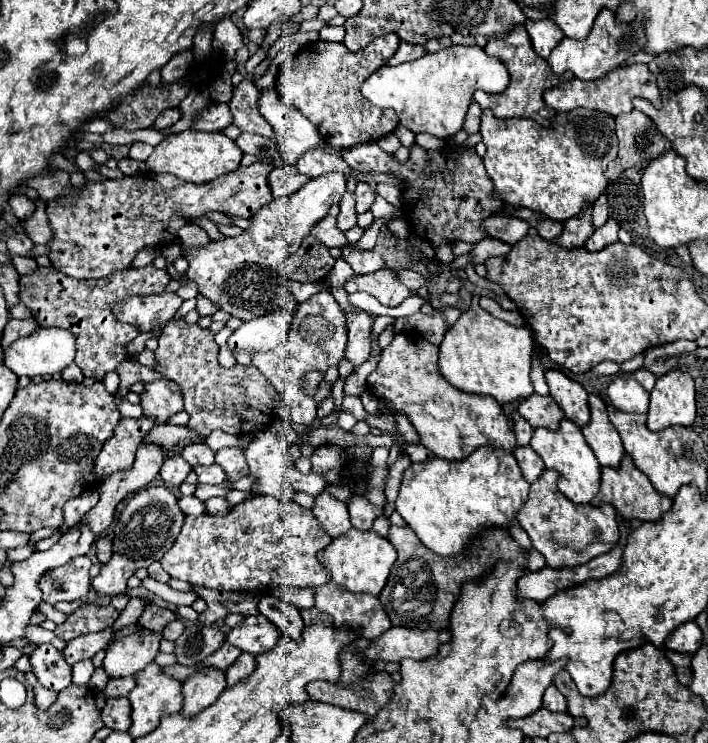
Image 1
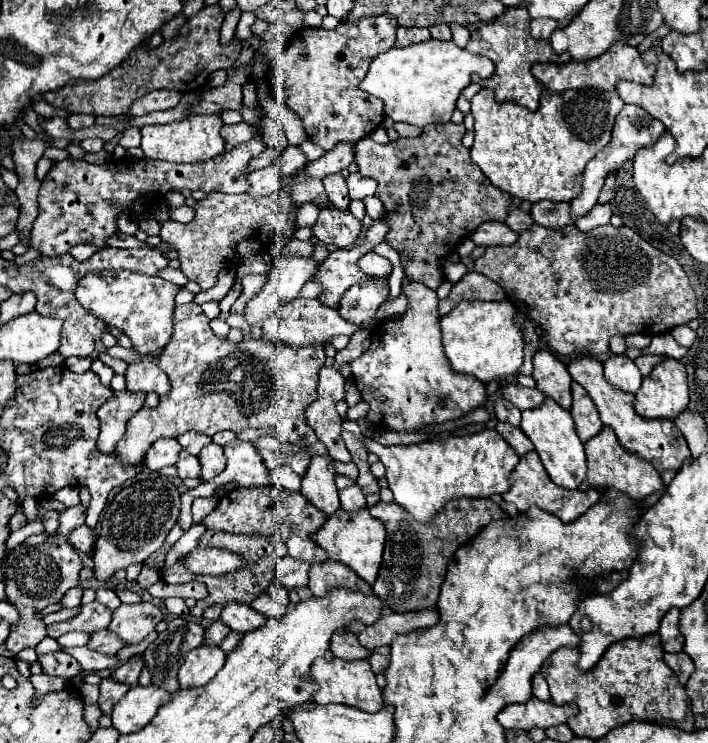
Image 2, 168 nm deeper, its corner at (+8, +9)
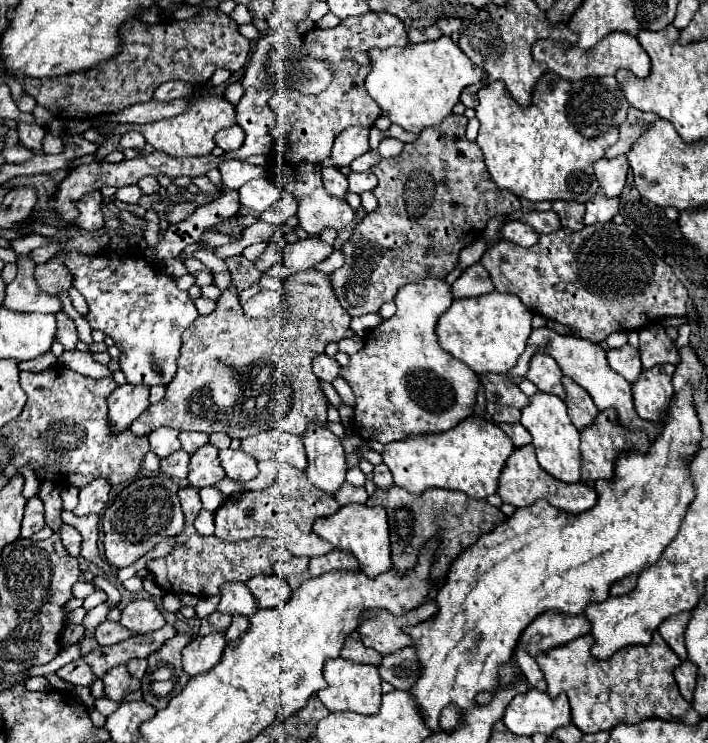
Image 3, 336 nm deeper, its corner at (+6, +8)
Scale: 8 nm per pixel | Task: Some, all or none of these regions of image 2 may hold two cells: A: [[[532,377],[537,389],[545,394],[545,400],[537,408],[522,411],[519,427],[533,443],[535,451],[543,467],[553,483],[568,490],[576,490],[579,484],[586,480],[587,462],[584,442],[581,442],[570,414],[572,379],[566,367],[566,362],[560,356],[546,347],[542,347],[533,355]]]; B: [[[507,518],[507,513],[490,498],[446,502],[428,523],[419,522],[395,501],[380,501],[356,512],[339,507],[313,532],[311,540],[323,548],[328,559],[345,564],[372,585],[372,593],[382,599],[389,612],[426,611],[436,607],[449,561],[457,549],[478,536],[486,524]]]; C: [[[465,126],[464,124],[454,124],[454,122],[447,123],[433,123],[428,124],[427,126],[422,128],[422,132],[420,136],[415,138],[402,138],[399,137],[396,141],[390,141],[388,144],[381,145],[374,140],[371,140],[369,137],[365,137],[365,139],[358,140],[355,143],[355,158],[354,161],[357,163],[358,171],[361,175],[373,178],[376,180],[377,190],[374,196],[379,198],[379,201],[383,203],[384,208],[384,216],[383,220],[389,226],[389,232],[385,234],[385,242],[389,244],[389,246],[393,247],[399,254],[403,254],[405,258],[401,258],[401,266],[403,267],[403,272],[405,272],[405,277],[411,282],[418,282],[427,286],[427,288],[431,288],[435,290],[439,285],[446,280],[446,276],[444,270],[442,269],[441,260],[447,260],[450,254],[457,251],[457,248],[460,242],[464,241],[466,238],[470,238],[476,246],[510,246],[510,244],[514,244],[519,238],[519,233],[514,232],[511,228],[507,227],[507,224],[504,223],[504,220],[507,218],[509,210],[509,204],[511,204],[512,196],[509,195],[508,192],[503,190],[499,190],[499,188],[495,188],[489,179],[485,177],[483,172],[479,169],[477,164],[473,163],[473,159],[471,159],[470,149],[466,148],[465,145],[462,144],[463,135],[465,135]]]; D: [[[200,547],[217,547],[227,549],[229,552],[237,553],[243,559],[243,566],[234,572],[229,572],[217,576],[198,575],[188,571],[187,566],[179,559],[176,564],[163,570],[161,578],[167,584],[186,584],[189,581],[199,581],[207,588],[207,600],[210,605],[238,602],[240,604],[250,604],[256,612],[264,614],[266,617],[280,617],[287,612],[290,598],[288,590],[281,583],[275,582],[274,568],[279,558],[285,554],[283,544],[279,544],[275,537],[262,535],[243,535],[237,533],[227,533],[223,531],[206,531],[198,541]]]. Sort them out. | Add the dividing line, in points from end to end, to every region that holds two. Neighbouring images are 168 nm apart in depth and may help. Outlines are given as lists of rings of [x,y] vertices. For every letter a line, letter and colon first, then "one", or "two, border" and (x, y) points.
A: two, border (546, 397), (554, 399), (562, 407), (569, 410)
B: two, border (368, 509), (372, 515), (383, 523), (385, 529), (381, 563), (372, 585)
C: two, border (503, 222), (492, 220), (481, 223), (470, 234), (470, 237)
D: two, border (274, 582), (262, 591), (250, 605)

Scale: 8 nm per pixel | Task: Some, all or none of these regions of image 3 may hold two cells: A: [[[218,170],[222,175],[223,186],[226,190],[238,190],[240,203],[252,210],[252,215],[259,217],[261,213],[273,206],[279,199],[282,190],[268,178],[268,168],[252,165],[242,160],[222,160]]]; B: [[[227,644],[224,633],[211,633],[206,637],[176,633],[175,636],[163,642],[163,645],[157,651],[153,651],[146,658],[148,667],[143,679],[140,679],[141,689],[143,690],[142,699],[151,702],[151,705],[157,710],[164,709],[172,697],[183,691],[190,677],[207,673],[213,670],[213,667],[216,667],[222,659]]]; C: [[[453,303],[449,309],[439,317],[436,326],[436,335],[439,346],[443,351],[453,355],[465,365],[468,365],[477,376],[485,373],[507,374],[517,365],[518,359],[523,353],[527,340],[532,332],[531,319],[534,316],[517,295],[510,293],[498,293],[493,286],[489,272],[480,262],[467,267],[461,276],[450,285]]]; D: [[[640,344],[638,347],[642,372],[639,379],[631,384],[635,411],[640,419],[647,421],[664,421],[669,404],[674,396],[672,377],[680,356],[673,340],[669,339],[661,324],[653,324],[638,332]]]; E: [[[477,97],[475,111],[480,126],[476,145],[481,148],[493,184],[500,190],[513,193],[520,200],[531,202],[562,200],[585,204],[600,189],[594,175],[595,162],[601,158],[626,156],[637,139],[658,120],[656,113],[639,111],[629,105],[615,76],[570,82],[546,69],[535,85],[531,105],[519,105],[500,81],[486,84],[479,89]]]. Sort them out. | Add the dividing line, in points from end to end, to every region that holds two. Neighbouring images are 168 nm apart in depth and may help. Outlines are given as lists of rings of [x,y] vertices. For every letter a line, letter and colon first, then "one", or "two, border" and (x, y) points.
A: two, border (267, 178), (252, 178), (238, 190)
B: two, border (194, 636), (181, 650), (182, 668), (190, 676)
C: two, border (495, 290), (480, 296), (454, 300)
D: two, border (675, 366), (665, 362), (642, 370)
E: two, border (629, 105), (626, 116), (618, 127), (617, 139), (604, 152), (604, 157)

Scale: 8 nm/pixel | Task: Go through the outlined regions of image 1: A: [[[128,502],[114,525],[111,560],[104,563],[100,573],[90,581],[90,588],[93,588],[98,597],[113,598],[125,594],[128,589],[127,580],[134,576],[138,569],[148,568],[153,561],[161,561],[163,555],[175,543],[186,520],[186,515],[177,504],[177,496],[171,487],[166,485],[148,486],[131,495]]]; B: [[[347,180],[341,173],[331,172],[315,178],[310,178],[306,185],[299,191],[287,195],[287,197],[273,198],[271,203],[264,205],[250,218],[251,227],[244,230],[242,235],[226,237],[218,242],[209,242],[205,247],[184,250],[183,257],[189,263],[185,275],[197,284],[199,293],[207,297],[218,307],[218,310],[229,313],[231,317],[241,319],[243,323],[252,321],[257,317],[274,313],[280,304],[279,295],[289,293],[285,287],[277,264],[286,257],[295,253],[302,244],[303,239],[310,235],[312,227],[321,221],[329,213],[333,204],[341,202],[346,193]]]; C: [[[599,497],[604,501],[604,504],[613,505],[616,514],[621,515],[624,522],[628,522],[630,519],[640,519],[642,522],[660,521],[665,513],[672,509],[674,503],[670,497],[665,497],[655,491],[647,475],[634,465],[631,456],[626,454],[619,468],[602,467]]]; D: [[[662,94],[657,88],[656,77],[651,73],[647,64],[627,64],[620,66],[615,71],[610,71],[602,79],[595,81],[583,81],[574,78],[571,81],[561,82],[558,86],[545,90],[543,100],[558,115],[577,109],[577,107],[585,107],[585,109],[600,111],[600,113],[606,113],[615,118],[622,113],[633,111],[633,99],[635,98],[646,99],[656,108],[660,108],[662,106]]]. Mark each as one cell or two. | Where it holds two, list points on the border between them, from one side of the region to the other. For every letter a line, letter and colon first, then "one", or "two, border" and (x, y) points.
A: one
B: one
C: one
D: one

